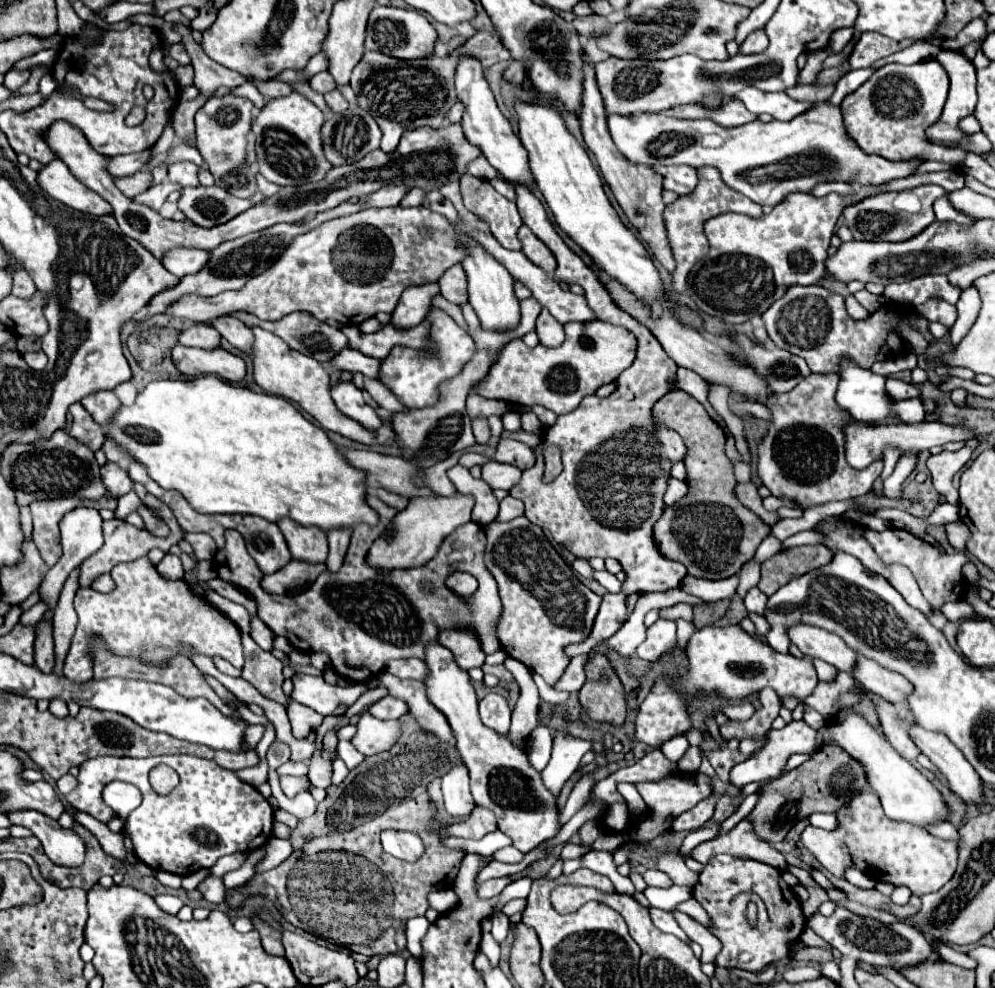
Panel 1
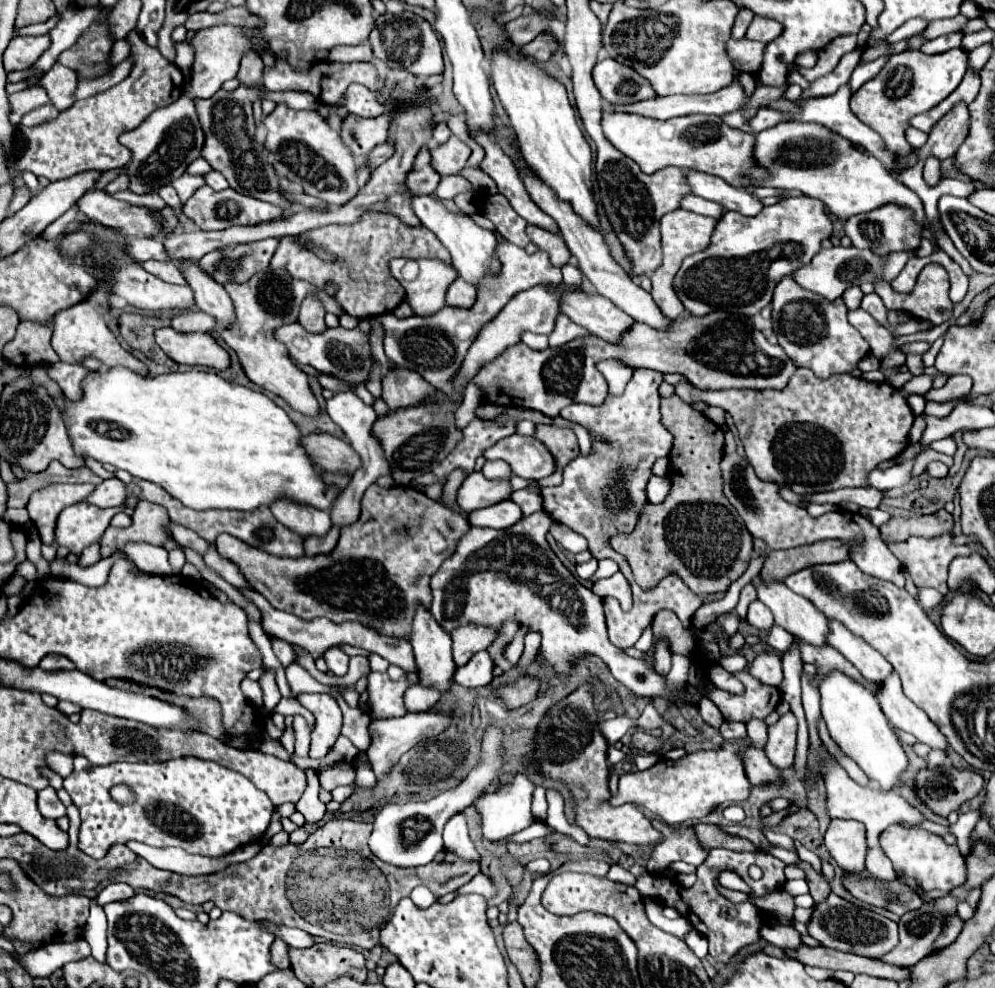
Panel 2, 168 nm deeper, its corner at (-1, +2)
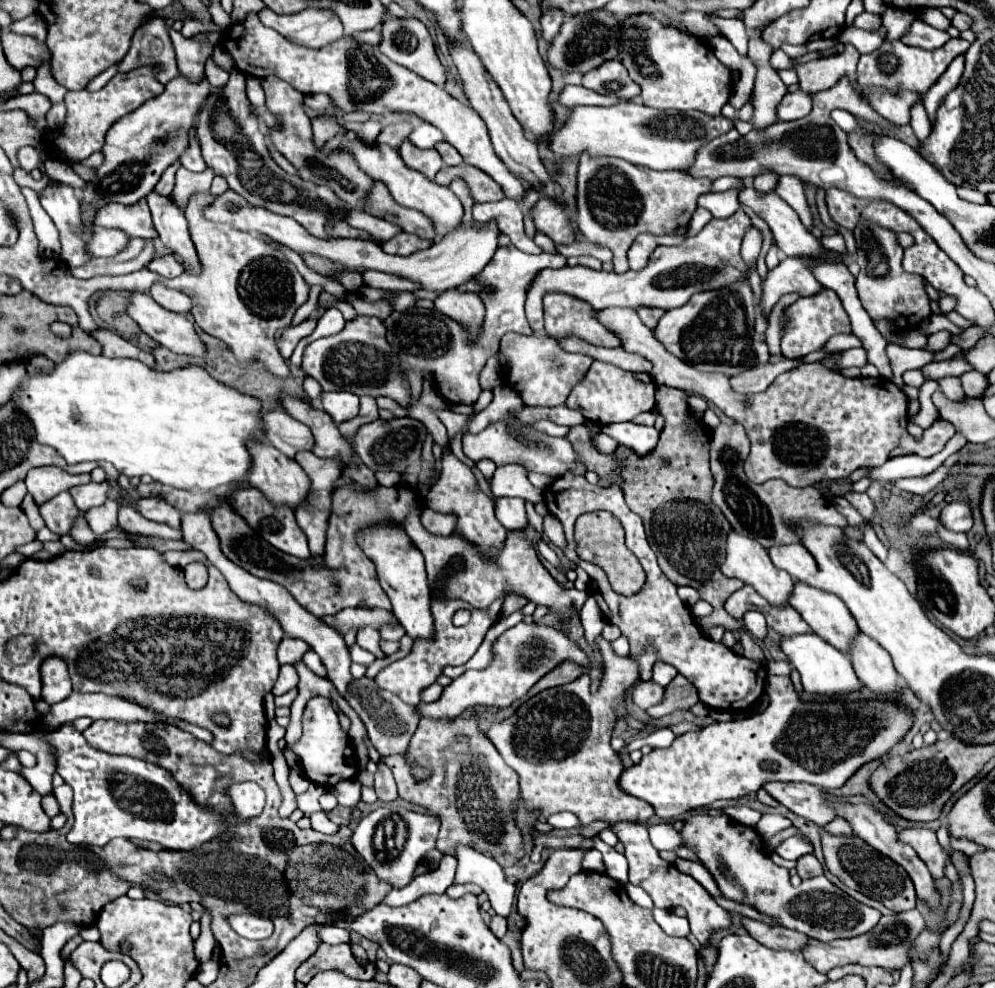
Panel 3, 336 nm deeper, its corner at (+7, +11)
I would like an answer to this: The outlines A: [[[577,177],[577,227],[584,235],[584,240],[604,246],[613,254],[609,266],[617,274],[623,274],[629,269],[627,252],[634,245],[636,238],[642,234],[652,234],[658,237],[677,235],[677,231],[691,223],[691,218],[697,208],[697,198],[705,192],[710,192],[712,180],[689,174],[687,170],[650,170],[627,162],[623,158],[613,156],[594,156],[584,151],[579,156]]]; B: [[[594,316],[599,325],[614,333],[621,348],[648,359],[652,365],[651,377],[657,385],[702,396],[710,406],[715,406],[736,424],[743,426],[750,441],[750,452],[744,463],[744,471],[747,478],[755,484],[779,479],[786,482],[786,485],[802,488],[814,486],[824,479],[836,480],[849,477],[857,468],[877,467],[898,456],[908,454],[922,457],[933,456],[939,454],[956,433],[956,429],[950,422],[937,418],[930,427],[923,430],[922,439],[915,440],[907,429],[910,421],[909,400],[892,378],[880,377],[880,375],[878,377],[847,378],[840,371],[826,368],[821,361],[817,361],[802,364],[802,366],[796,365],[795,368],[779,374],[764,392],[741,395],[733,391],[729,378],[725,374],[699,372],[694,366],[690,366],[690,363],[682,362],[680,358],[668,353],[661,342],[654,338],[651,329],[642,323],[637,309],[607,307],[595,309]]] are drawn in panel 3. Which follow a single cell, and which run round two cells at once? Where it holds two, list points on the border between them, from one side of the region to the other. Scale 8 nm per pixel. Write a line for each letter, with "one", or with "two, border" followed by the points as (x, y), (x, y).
A: one
B: one

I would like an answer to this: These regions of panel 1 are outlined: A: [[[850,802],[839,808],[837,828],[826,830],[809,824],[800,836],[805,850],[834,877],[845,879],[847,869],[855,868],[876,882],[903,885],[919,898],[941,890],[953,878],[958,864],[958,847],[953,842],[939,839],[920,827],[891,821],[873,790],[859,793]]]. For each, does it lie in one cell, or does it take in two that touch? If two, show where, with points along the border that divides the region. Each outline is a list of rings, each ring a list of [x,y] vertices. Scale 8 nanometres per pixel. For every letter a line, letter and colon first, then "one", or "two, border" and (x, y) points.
A: one

